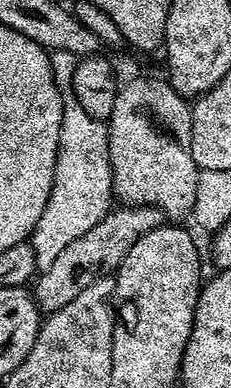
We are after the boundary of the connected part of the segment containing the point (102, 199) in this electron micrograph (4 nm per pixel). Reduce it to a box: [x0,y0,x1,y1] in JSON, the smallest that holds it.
[29,50,113,271]

